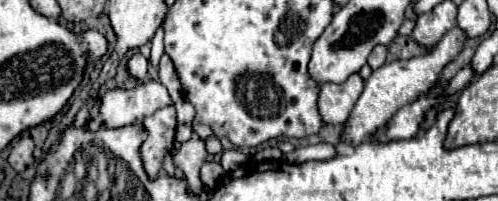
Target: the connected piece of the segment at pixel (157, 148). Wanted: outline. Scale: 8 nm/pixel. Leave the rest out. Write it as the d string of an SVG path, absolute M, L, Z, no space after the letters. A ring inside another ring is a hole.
M167 106L155 114L141 120L141 126L147 130L147 140L141 144L141 160L149 180L155 180L163 170L165 156L173 150L175 142L175 108Z

